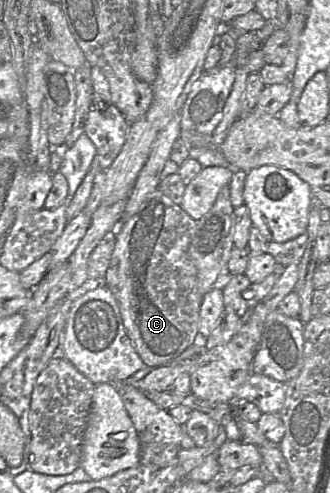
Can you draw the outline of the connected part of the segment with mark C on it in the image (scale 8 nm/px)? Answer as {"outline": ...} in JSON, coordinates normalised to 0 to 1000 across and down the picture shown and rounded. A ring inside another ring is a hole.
{"outline":[[[476,381],[403,438],[355,460],[352,495],[315,574],[355,609],[400,700],[436,738],[461,746],[515,738],[603,680],[603,631],[618,596],[606,590],[597,544],[570,513],[591,456],[594,446]]]}

